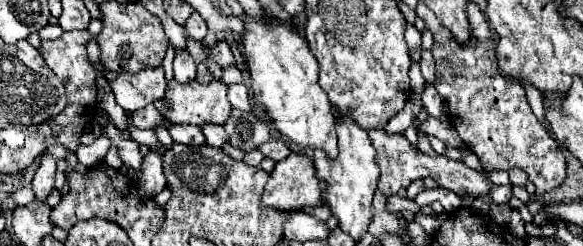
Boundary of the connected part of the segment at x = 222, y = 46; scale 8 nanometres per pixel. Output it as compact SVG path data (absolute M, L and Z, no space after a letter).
M219 41L211 51L209 55L217 61L219 67L229 67L229 65L235 65L235 59L233 59L233 53L229 49L229 45L225 41Z

